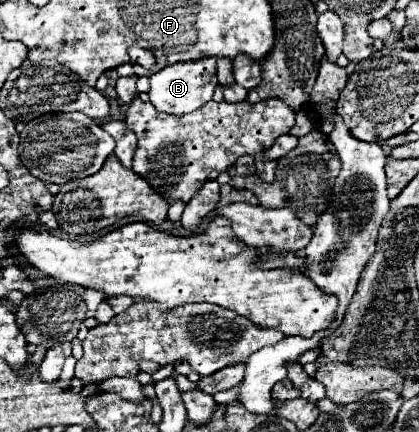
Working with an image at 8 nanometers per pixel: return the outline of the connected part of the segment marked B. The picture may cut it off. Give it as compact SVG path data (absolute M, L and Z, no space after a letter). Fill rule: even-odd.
M215 58L197 60L197 62L183 62L183 64L169 64L161 72L149 76L151 90L149 100L151 104L165 114L189 114L207 104L213 98L213 92L217 88L217 76L215 76Z

